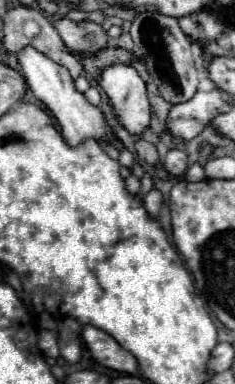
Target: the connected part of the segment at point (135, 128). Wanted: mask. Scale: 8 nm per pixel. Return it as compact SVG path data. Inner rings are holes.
M111 64L103 70L99 86L105 90L107 100L119 122L133 134L141 134L151 120L151 104L147 88L135 66Z

